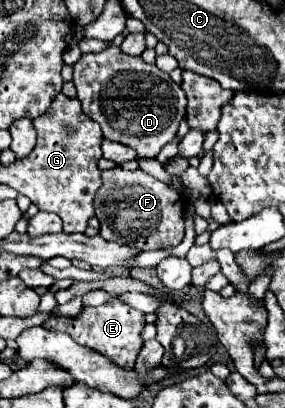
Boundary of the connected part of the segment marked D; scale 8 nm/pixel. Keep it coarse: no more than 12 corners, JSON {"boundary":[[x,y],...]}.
{"boundary":[[119,46],[83,54],[73,84],[103,136],[155,158],[187,96]]}

